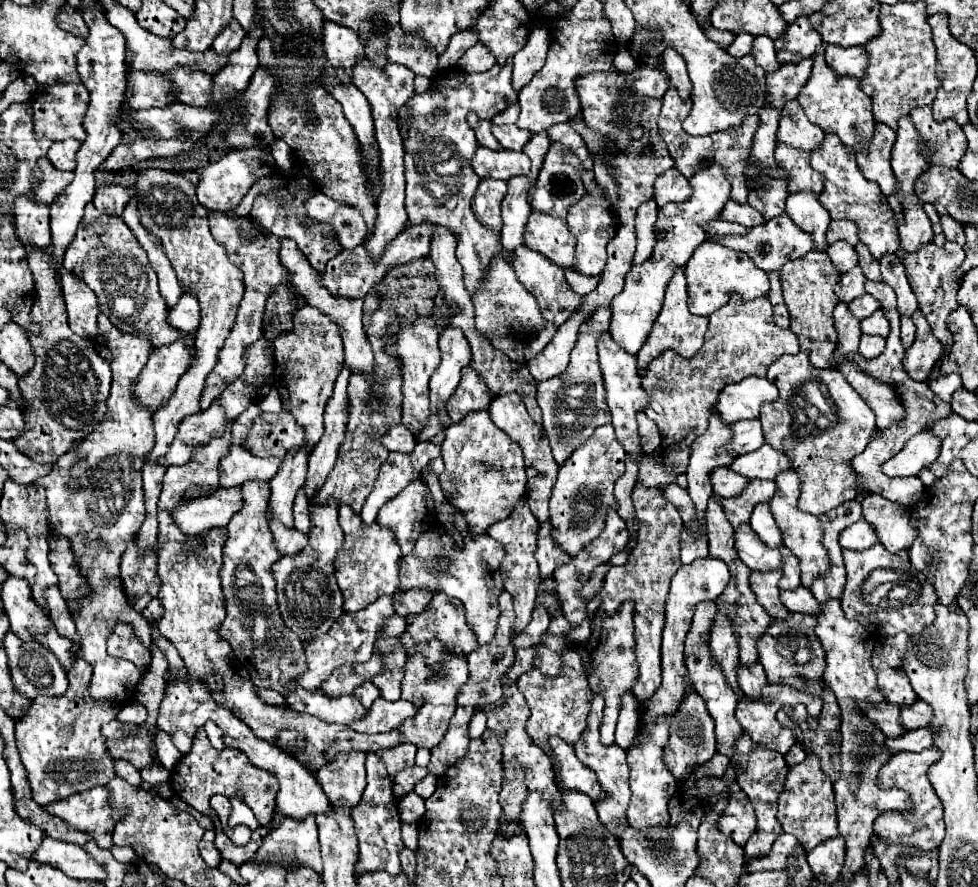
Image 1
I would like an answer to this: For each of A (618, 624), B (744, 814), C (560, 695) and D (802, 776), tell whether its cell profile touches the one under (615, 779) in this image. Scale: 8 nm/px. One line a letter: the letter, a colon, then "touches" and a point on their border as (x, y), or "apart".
A: touches (601, 721)
B: apart
C: touches (586, 721)
D: apart

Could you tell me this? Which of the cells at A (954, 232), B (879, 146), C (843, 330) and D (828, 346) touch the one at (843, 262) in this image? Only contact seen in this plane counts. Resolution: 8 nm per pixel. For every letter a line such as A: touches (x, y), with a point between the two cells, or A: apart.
A: apart
B: apart
C: apart
D: touches (832, 263)

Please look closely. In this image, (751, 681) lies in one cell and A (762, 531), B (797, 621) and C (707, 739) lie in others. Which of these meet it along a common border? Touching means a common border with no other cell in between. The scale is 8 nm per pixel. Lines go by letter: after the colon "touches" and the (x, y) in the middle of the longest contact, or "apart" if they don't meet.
A: apart
B: touches (764, 669)
C: apart

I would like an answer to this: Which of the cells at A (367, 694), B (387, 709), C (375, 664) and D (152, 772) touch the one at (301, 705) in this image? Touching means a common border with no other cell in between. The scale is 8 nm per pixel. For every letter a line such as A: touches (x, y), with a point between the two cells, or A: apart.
A: touches (359, 701)
B: touches (360, 718)
C: touches (333, 696)
D: apart

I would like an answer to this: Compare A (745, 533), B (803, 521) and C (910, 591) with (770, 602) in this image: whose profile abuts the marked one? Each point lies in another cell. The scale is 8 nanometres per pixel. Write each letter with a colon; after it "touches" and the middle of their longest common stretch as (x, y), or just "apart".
A: touches (766, 570)
B: apart
C: apart

